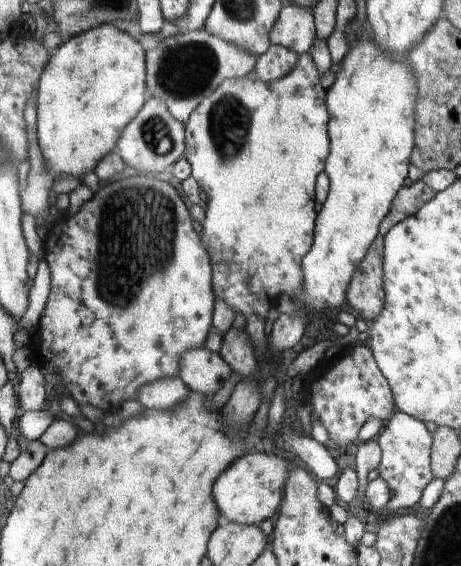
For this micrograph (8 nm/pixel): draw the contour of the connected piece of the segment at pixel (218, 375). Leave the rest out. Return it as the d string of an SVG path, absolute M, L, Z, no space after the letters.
M202 345L197 348L190 348L182 354L177 376L190 390L211 398L232 374L232 368L223 360L219 353L212 353L206 346Z

